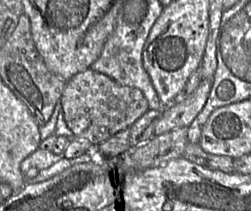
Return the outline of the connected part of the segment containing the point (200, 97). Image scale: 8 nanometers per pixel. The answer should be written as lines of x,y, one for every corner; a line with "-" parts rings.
203,79
197,90
188,99
166,106
163,116
155,127
155,136
173,129
189,127
205,106
213,85
213,79

